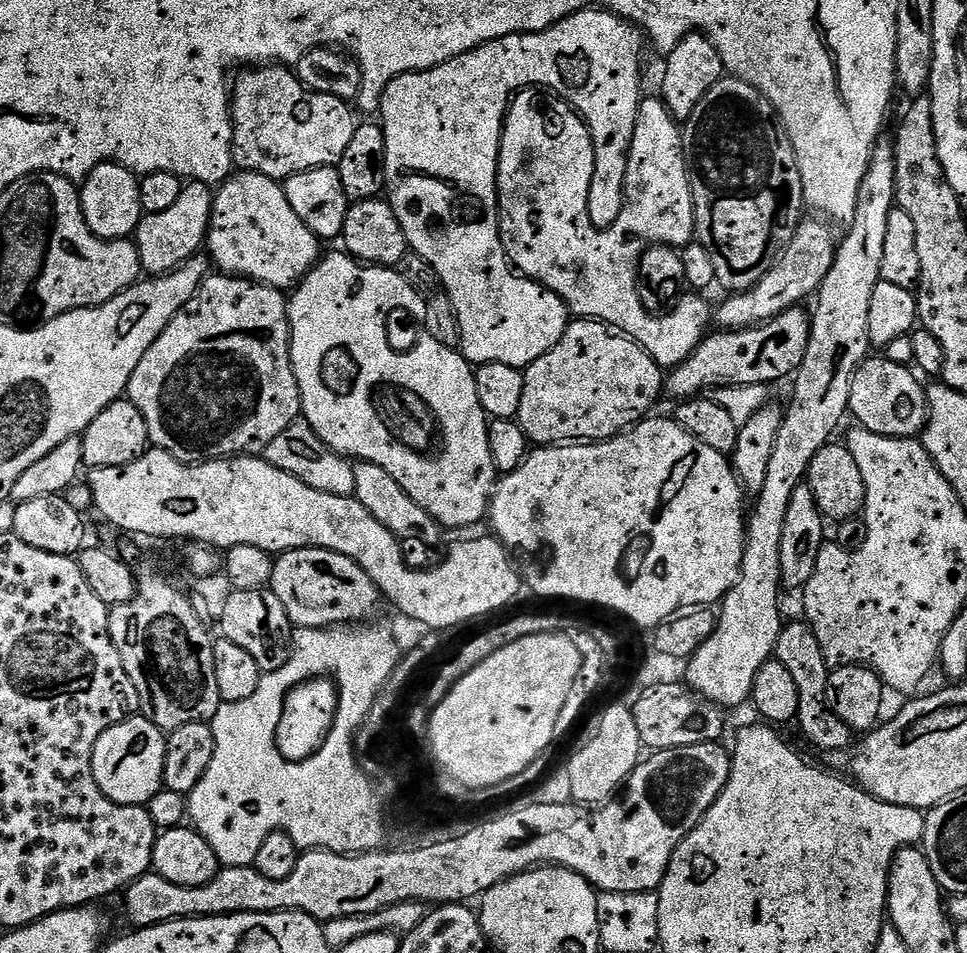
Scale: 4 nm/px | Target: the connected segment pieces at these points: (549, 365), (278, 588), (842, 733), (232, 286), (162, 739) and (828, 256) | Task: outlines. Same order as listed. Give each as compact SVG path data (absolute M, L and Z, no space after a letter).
M587 318L573 319L567 330L562 334L558 346L554 346L546 354L542 354L542 358L534 361L529 368L523 369L523 373L522 406L520 407L518 422L524 433L527 434L529 441L536 446L559 446L569 442L599 442L608 440L612 436L618 436L621 432L627 432L629 428L639 424L651 413L648 411L659 402L660 396L662 397L666 379L665 369L654 362L651 354L637 340L630 338L622 330L618 330L614 326L603 324L600 320L589 320Z
M295 548L279 553L272 562L270 590L282 602L296 628L334 628L364 622L382 604L379 590L366 570L334 550Z
M807 622L800 624L785 623L780 629L780 637L776 643L774 653L775 659L790 670L794 677L794 683L798 685L798 714L795 723L800 724L800 732L816 748L821 748L824 752L840 752L843 748L851 749L854 744L854 733L852 729L847 728L833 714L828 706L828 674L829 666L824 660L822 650L818 646L818 638L814 630Z
M212 274L174 314L158 342L146 350L128 383L127 399L146 418L149 441L183 464L205 464L233 456L260 456L301 415L300 391L292 369L289 297L281 289L239 276Z
M139 714L110 726L98 738L94 746L92 769L94 778L115 804L134 804L146 806L164 788L164 767L166 766L166 746L168 745L165 733L161 732L154 722Z
M801 219L794 238L790 238L779 260L750 291L729 295L724 298L728 300L721 302L720 309L715 309L714 320L721 329L735 330L764 324L786 310L803 305L807 296L812 298L819 293L826 274L830 274L830 266L834 266L838 240L832 237L831 230L827 228L829 225L823 219L808 219Z

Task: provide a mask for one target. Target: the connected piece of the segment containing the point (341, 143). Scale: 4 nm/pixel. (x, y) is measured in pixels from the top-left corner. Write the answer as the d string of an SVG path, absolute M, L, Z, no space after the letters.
M252 66L240 77L235 77L230 88L232 110L232 158L237 169L257 172L272 180L285 181L288 177L311 168L327 168L339 164L342 153L358 123L352 117L353 105L325 92L310 92L299 76L288 66Z

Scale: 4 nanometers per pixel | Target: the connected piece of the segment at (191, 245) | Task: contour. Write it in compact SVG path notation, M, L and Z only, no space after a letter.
M185 183L178 202L161 212L149 212L140 218L134 233L134 243L140 255L141 269L149 277L165 276L179 264L185 264L191 256L205 247L208 239L208 224L212 220L214 192L207 184Z

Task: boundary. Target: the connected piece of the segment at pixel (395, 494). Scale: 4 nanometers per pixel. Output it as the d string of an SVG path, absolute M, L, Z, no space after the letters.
M361 460L353 463L352 469L356 500L362 502L362 506L366 506L366 510L370 510L370 514L374 514L374 518L382 522L382 526L386 526L398 538L403 538L400 540L400 548L404 552L404 560L408 566L421 569L430 568L437 563L438 555L436 556L435 548L440 544L442 529L436 520L430 518L430 514L426 514L426 510L422 510L422 506L418 506L414 498L407 496L402 486L398 486L398 482L394 482L394 478L390 478L390 474L382 470L382 466Z

